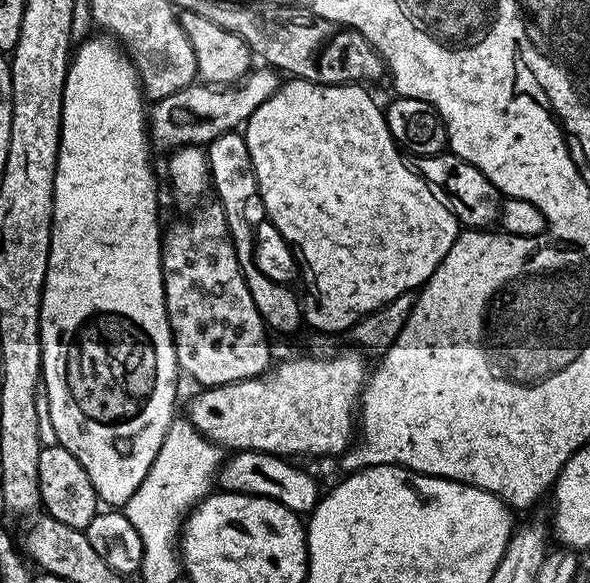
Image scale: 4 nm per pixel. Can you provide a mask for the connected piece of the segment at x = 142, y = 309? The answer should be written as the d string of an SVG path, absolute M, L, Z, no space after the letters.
M95 37L85 39L75 48L68 65L68 76L64 86L64 108L62 109L62 121L60 122L60 152L56 154L56 176L54 177L54 197L52 198L52 244L50 245L50 257L48 258L48 272L44 282L44 295L40 298L40 348L42 349L42 390L48 394L48 400L50 401L51 434L56 434L55 442L59 446L65 447L70 453L74 453L74 457L78 457L78 465L82 465L82 469L86 469L86 477L90 477L90 485L94 485L97 500L101 504L108 503L104 505L107 505L109 508L120 509L123 508L126 501L130 501L130 497L134 497L138 485L142 485L146 473L150 473L150 465L154 461L154 457L158 457L158 449L162 449L162 441L166 437L169 427L172 426L174 416L177 414L176 375L178 376L178 368L176 365L176 350L172 340L172 330L170 329L168 314L166 313L164 270L162 269L162 257L160 256L162 250L160 203L156 200L156 175L152 172L152 155L148 152L150 136L146 118L146 96L142 90L135 62L115 42L109 41L107 38L104 39L95 39Z

